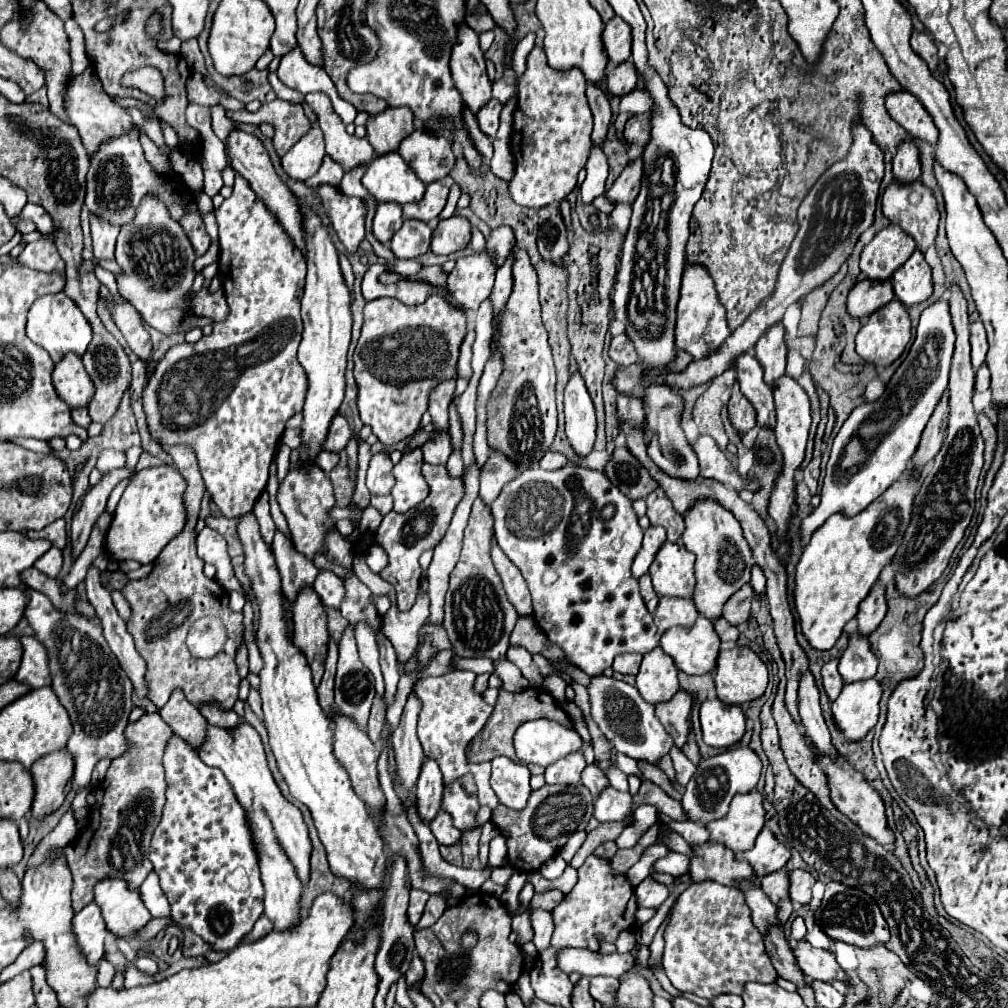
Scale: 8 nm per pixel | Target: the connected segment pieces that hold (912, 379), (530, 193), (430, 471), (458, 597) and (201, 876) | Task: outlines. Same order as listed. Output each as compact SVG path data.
M935 302L923 310L915 342L907 358L889 380L883 396L873 404L861 404L855 408L835 436L831 458L827 462L827 474L819 492L821 502L801 522L799 536L803 544L809 542L813 532L835 512L843 516L855 516L857 512L865 510L907 470L909 460L919 446L921 432L925 430L927 420L931 418L947 388L953 344L955 332L951 326L949 306L947 302Z
M535 46L527 56L527 70L519 78L519 102L515 110L515 124L511 136L511 150L515 158L515 176L509 182L509 192L519 206L543 208L551 202L561 202L577 184L577 174L587 164L591 148L593 116L586 98L586 80L579 70L555 72L549 68L545 52Z
M425 462L423 464L423 476L425 476L425 480L429 484L429 496L415 510L409 510L405 514L389 512L383 518L381 526L377 528L375 536L373 534L361 536L361 540L355 544L357 554L363 554L365 548L369 548L373 544L381 546L387 552L389 564L379 572L379 576L395 588L395 592L397 592L395 600L397 600L397 608L401 612L405 612L405 610L409 610L413 606L417 590L419 590L419 580L421 580L419 556L425 550L431 550L441 542L441 538L445 536L445 532L449 528L453 512L455 512L455 508L461 502L463 492L465 492L465 486L463 486L461 478L457 478L457 480L449 478L445 466L431 466L431 464Z
M481 498L473 502L469 524L465 528L461 558L451 572L449 590L443 606L443 628L449 634L453 652L461 658L491 658L503 660L509 648L509 636L517 622L517 612L509 604L491 560L491 538L493 538L493 516Z
M177 734L165 748L163 766L167 774L167 802L163 808L163 818L151 838L149 860L171 904L171 918L179 926L189 926L207 944L211 944L215 952L231 952L253 930L253 924L263 914L263 882L251 832L247 828L245 810L237 802L235 792L225 776L217 768L203 764L193 748Z

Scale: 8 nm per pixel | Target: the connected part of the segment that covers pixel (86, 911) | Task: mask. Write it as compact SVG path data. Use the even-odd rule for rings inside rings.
M89 902L81 912L75 914L73 932L77 934L77 942L87 956L87 962L97 964L103 956L103 942L107 936L107 928L95 902Z

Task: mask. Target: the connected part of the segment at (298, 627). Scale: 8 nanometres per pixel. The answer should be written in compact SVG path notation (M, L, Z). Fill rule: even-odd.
M305 588L293 604L293 622L295 644L303 648L303 656L307 656L307 664L313 672L313 684L319 686L327 660L329 634L323 604L313 588Z

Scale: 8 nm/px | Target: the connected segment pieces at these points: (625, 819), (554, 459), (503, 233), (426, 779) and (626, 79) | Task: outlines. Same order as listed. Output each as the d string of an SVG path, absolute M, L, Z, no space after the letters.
M607 786L595 800L595 818L599 822L623 822L625 826L631 826L635 820L631 794Z
M547 452L543 458L541 458L541 462L539 462L539 466L543 468L543 470L559 470L559 468L563 468L567 464L567 458L563 456L563 454L559 454L559 452Z
M499 226L497 230L491 230L487 238L487 250L495 258L495 266L501 268L509 256L509 252L515 248L515 236L509 226Z
M425 760L415 790L417 814L425 824L429 824L437 816L441 806L441 794L443 794L443 776L439 772L439 766L435 764L435 760Z
M625 60L607 74L607 90L613 96L623 96L637 86L637 80L639 80L639 74L635 70L633 60Z

